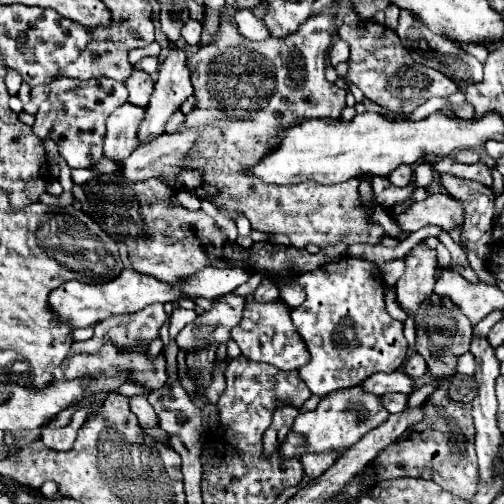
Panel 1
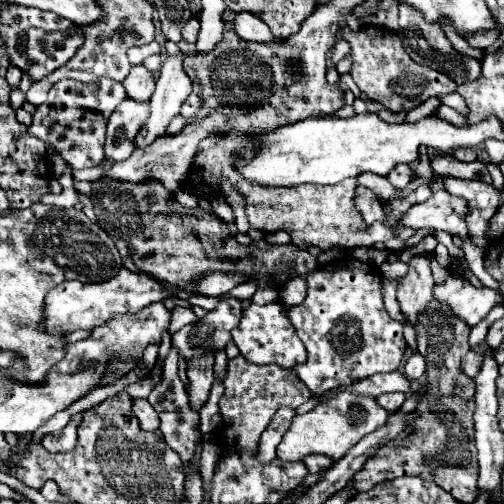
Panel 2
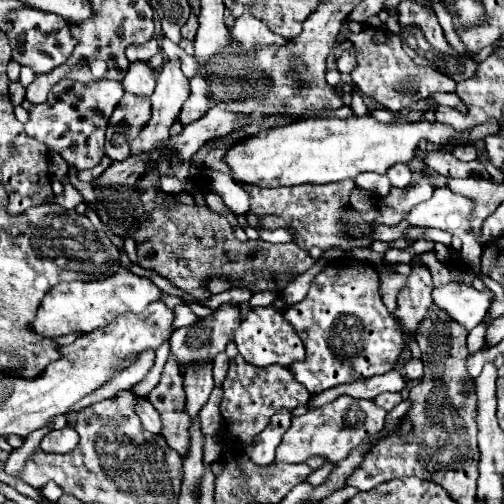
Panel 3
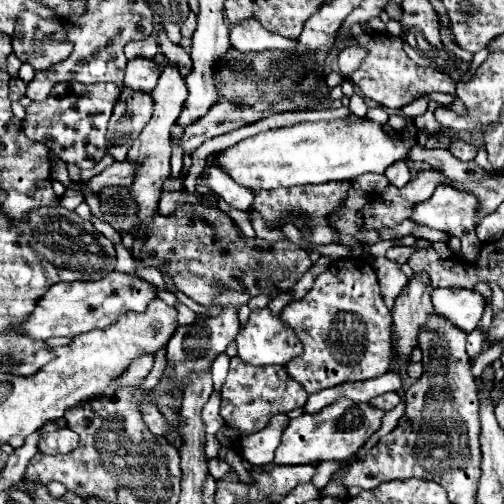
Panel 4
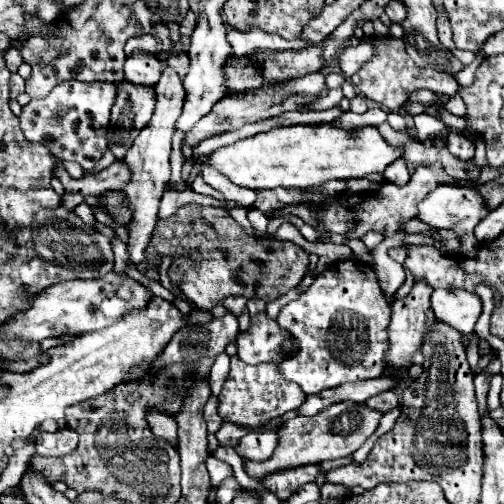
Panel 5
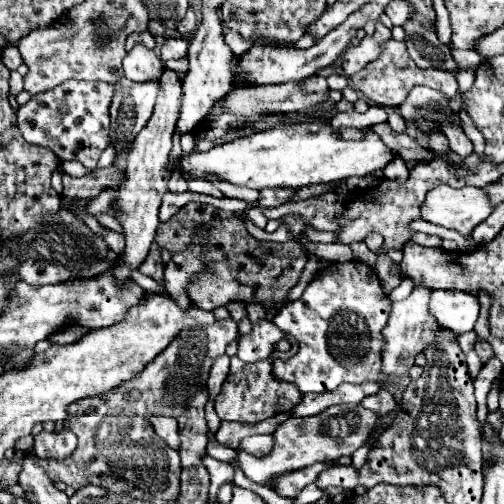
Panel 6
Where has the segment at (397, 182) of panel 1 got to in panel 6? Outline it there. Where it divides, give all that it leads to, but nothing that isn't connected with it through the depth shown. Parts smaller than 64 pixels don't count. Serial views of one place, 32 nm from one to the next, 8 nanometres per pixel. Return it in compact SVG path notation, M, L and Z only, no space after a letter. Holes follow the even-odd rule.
M394 156L386 168L384 168L384 176L386 178L392 178L392 180L406 180L408 178L408 168L406 168L406 162L400 158L400 156Z

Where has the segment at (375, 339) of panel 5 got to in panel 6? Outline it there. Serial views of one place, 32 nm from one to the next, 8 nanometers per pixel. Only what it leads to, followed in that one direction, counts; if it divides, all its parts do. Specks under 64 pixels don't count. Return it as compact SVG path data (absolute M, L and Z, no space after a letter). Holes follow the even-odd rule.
M360 260L332 264L320 270L304 294L288 302L272 322L296 340L298 352L286 360L272 362L272 374L280 382L296 384L304 392L330 392L340 384L364 384L380 380L382 328L390 316L392 302L380 286L374 268Z

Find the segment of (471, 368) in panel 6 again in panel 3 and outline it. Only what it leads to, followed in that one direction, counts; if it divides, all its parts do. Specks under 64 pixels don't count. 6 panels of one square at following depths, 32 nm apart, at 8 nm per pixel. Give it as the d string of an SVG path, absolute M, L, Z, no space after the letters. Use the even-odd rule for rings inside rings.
M478 324L470 334L468 334L468 352L470 354L476 354L482 350L484 346L484 336L486 336L486 326L484 324Z

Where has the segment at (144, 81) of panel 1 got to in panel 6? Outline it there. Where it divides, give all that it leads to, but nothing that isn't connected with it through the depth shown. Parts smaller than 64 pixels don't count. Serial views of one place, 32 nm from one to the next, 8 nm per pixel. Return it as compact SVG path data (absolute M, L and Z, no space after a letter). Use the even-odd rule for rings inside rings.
M136 44L124 58L124 74L126 78L136 82L152 80L160 76L162 70L164 70L164 64L160 56L154 50L146 48L144 44Z

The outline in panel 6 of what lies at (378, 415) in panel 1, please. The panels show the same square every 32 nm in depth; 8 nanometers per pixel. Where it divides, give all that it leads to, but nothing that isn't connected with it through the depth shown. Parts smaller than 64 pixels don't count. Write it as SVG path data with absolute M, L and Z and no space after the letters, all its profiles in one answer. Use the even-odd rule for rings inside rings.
M348 404L330 406L324 412L316 416L308 416L308 418L288 418L272 434L274 446L270 454L252 456L240 450L236 452L236 464L246 474L246 478L254 480L260 486L268 486L274 490L272 482L278 476L308 468L322 460L338 460L342 456L352 456L360 446L364 446L376 420L378 416L374 412L368 412L366 408L360 408L360 406L348 406Z

